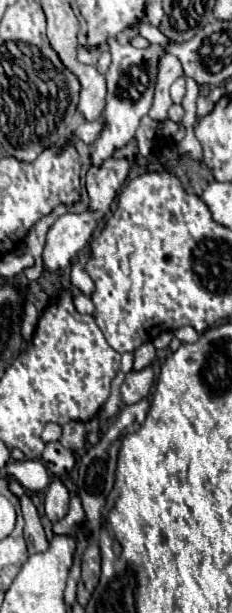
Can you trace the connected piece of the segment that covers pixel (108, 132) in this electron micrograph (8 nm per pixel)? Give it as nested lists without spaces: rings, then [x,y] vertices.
[[[111,41],[113,63],[105,73],[107,79],[107,105],[105,105],[105,127],[91,149],[91,165],[101,167],[105,159],[109,159],[117,149],[125,147],[131,139],[135,139],[135,131],[143,115],[149,113],[153,103],[153,89],[157,79],[157,61],[163,49],[159,45],[151,45],[149,49],[135,49],[133,45],[119,45]]]

